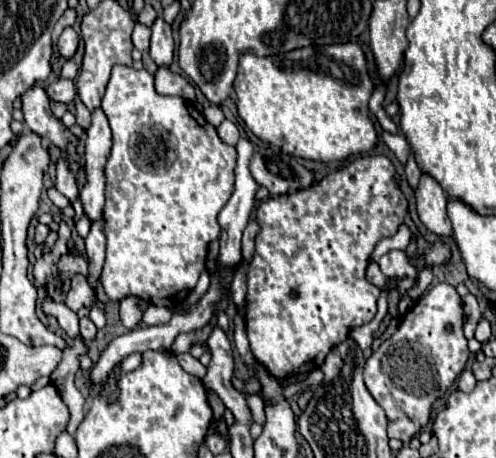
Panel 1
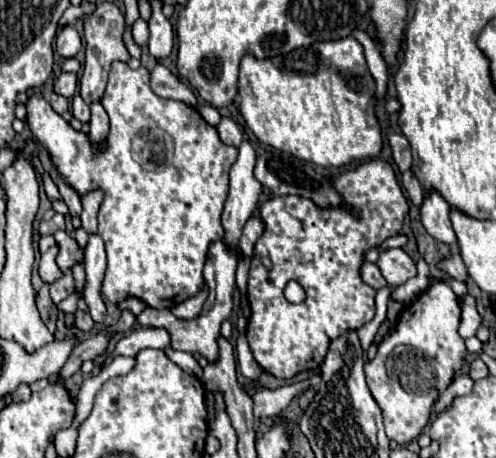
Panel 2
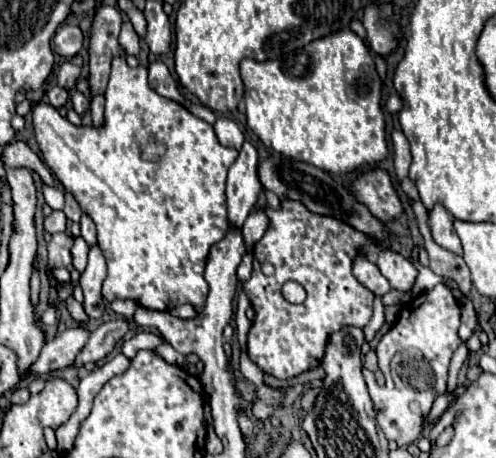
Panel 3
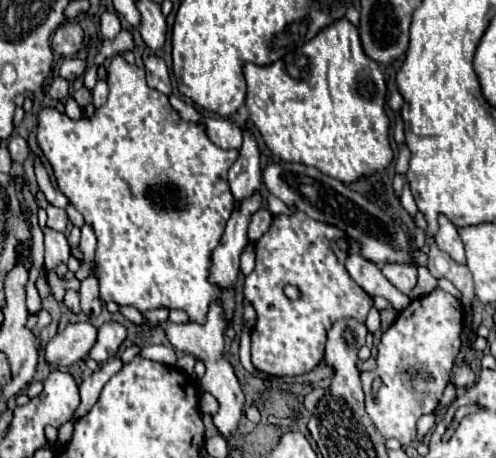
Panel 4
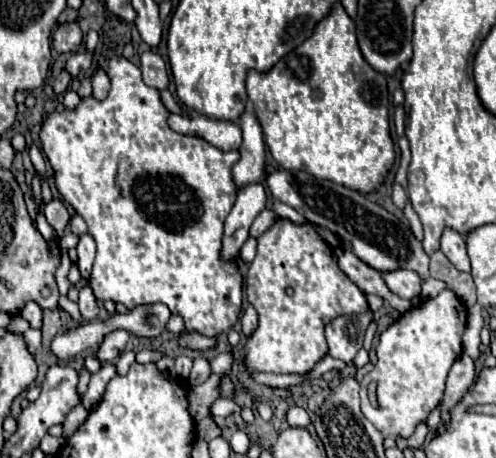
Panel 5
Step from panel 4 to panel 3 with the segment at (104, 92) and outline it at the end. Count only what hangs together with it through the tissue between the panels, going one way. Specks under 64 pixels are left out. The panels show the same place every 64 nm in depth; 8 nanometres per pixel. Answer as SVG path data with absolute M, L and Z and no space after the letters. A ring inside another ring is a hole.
M104 96L92 98L90 110L92 110L92 124L96 124L96 128L100 128L100 124L104 124Z

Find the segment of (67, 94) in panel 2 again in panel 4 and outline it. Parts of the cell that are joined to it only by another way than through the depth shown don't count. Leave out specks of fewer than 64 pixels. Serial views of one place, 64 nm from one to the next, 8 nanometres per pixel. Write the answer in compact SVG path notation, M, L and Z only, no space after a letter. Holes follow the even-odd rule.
M66 58L60 66L60 78L68 80L72 84L76 78L80 78L84 74L84 70L86 70L86 62L82 62L78 58Z

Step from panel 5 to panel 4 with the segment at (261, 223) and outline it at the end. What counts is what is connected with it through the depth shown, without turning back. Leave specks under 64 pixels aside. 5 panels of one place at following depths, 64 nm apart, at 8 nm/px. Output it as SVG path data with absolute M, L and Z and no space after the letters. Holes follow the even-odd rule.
M258 210L252 214L252 220L248 224L248 240L254 244L256 240L260 240L260 236L270 228L272 222L272 212L268 210Z

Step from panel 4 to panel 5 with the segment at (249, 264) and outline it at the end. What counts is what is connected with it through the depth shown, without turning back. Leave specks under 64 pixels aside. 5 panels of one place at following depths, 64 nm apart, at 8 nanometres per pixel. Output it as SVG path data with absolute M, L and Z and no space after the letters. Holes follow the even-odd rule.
M248 238L246 240L246 244L242 246L242 250L240 250L240 258L242 258L242 264L250 264L252 260L254 260L254 256L256 256L256 240L254 238Z

